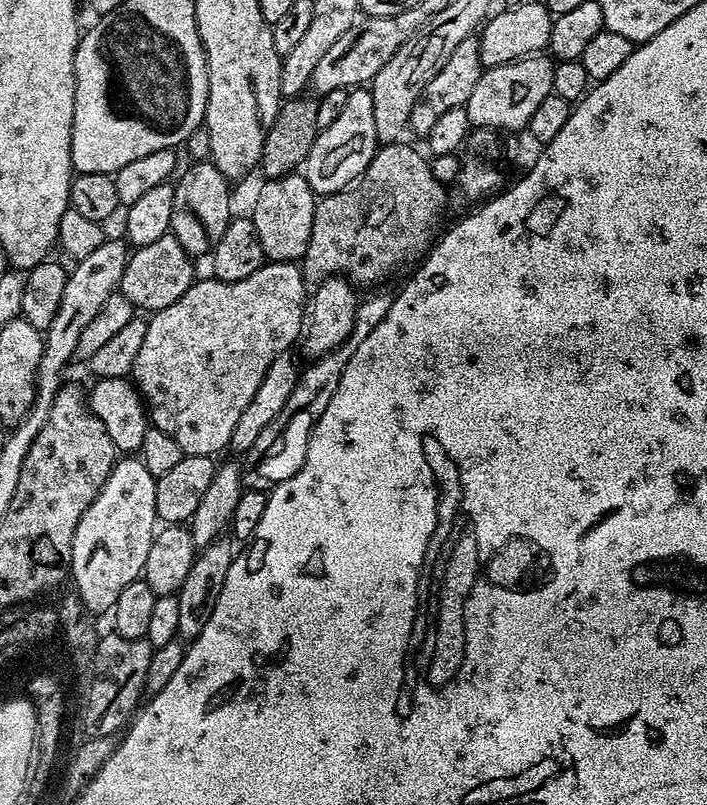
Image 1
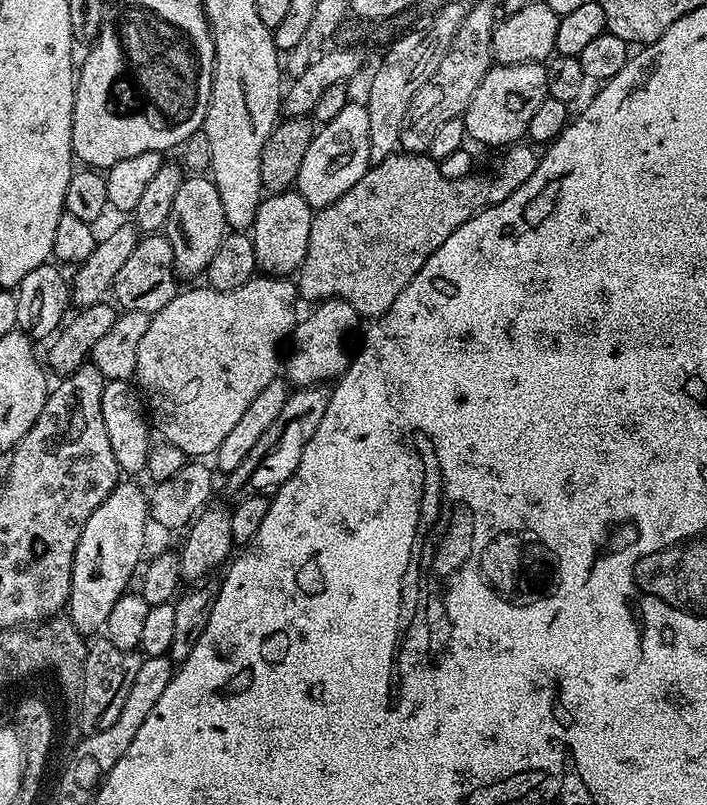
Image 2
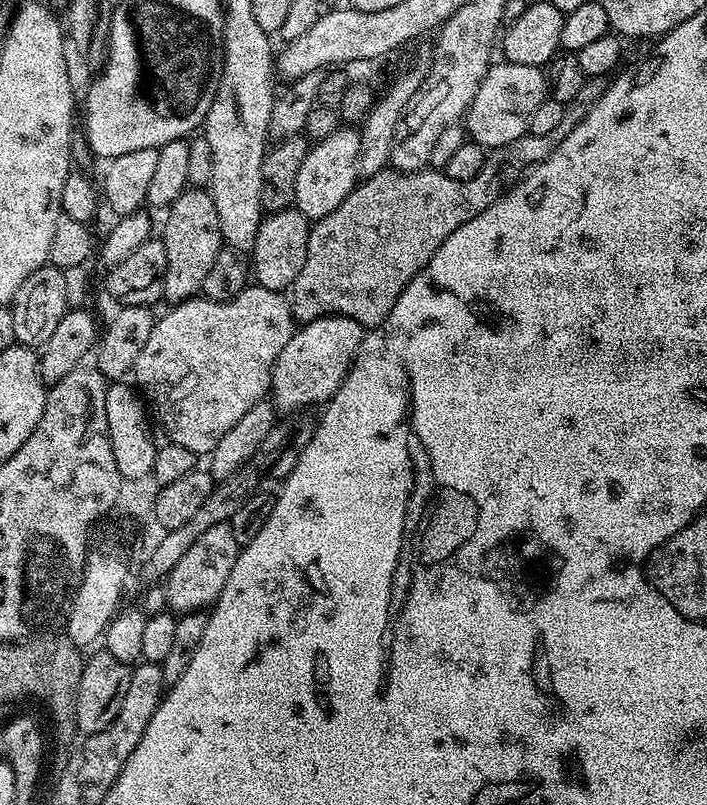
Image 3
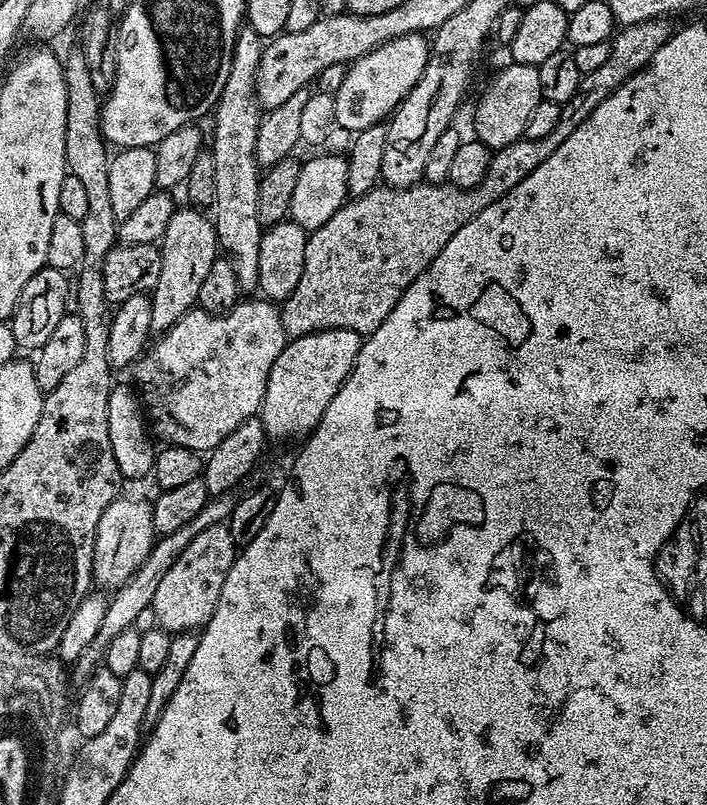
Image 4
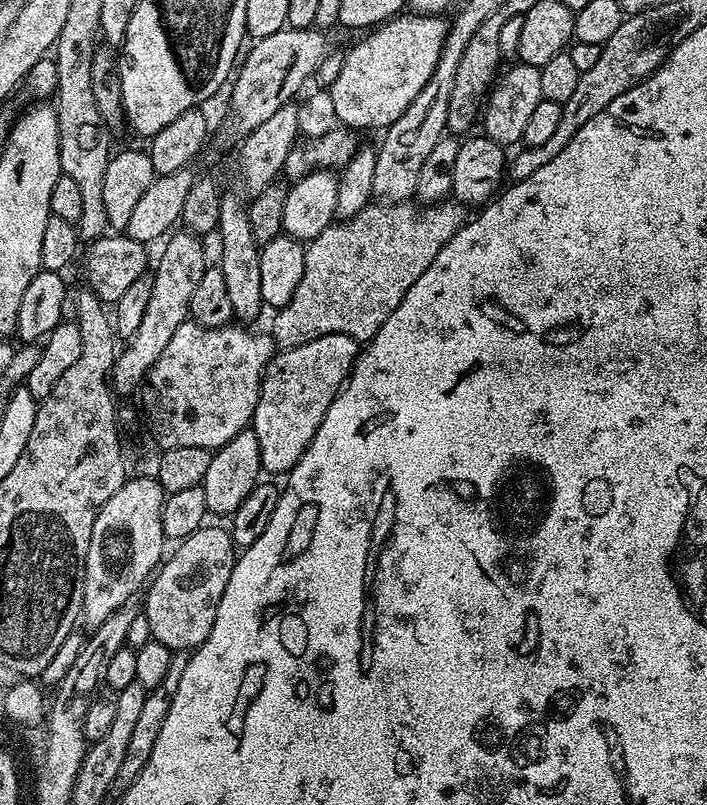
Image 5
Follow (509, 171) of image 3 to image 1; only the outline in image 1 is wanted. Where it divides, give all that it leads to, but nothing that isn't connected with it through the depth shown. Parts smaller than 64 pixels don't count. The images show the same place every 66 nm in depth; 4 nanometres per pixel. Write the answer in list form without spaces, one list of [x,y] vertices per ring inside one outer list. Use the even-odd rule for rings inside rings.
[[[404,143],[377,147],[368,169],[347,191],[317,199],[310,246],[302,261],[305,281],[343,276],[356,286],[380,286],[407,260],[419,261],[433,247],[449,189],[434,178],[429,157]]]

